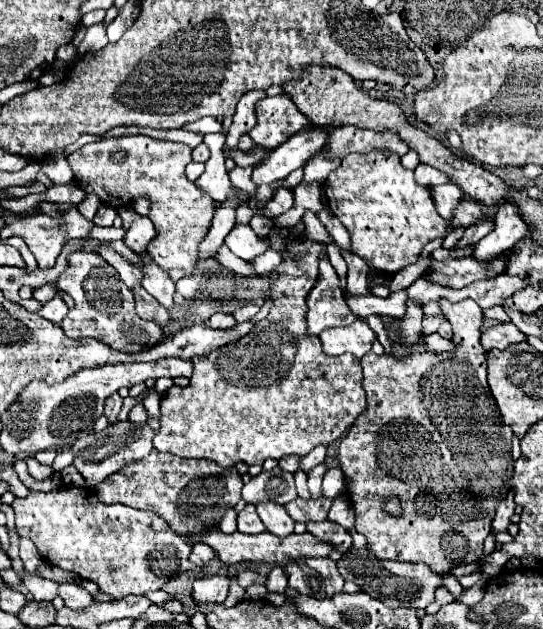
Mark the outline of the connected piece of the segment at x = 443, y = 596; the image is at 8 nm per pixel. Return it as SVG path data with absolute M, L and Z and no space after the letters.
M439 587L439 589L435 591L435 601L425 609L425 613L437 613L443 605L453 603L453 601L455 601L455 597L449 593L449 589L447 589L447 587Z

